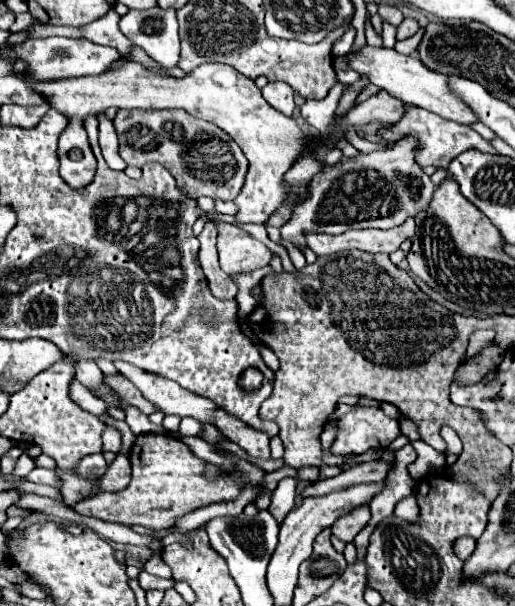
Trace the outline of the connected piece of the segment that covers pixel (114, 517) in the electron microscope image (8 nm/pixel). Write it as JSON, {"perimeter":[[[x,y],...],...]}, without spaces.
{"perimeter":[[[146,433],[146,435],[138,435],[134,441],[134,447],[130,451],[130,463],[132,463],[132,483],[124,489],[124,491],[116,491],[116,493],[100,493],[94,495],[92,499],[84,499],[80,503],[76,503],[72,509],[80,515],[86,517],[96,517],[102,521],[110,521],[110,523],[120,523],[120,525],[144,525],[148,529],[168,529],[174,525],[174,517],[182,517],[188,511],[194,511],[198,507],[210,505],[210,503],[218,503],[218,501],[230,501],[232,497],[236,497],[240,493],[240,487],[226,477],[216,477],[214,481],[206,479],[206,463],[202,459],[198,459],[178,437],[174,435],[156,435],[156,433]]]}

